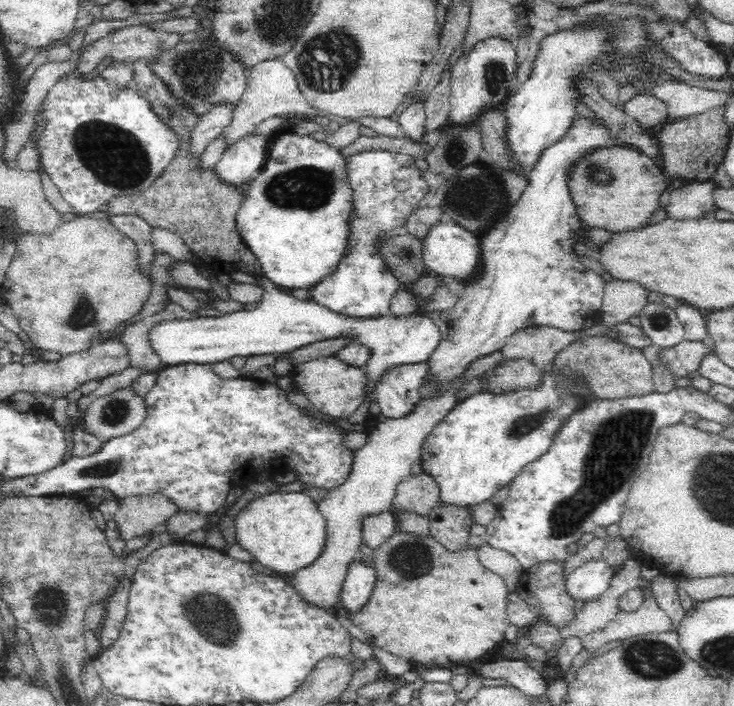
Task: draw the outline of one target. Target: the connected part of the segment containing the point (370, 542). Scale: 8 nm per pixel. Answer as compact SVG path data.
M394 511L366 512L360 522L360 536L366 546L374 548L394 532Z

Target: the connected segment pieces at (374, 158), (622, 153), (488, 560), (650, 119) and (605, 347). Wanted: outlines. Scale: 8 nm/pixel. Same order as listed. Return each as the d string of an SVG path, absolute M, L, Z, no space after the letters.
M364 150L346 159L350 184L354 189L355 209L358 218L351 222L350 252L339 262L339 265L326 277L320 280L313 290L313 300L328 307L334 313L351 319L377 319L389 314L391 298L399 289L400 281L382 263L378 255L374 255L374 246L381 242L398 226L404 225L406 216L412 212L417 203L429 192L422 171L414 165L415 157L400 151Z
M613 145L596 150L576 165L570 188L579 217L586 226L618 232L642 228L659 207L662 193L671 188L671 180L656 159L635 148Z
M480 542L478 544L478 558L482 561L482 564L497 572L500 576L504 577L507 587L510 591L514 591L514 584L520 576L523 566L511 552L507 550L502 550L500 548L494 548L488 543Z
M640 92L625 103L626 114L633 116L643 128L664 123L668 118L667 104L653 93Z
M609 334L588 336L574 341L556 355L555 362L556 365L570 365L578 373L582 373L597 398L616 399L626 397L627 394L644 394L644 392L654 391L653 366L643 354L643 350L615 341Z

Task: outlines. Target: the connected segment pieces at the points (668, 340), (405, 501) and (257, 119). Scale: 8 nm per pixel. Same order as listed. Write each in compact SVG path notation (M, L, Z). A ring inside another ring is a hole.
M662 298L649 302L638 315L640 327L652 339L654 348L672 348L685 340L684 325L675 308L664 304Z
M428 471L407 475L398 486L393 504L427 516L428 510L441 500L438 479Z
M283 57L262 59L254 66L246 68L246 84L242 94L238 96L235 104L233 121L225 128L229 144L242 138L244 134L250 134L256 125L272 116L284 118L312 117L312 111L308 109L309 103L299 89L293 70L283 61Z

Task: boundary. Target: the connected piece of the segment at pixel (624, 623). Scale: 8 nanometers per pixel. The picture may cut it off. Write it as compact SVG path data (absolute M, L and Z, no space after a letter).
M652 587L646 592L646 600L634 610L618 608L613 620L602 629L586 632L581 639L583 646L596 651L608 642L624 640L632 634L668 632L672 630L672 618L666 614L654 597Z

